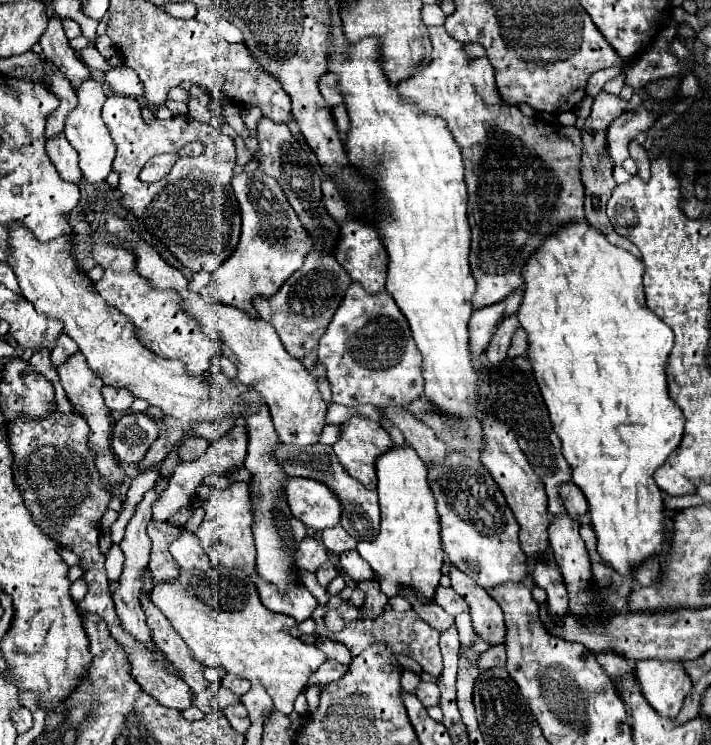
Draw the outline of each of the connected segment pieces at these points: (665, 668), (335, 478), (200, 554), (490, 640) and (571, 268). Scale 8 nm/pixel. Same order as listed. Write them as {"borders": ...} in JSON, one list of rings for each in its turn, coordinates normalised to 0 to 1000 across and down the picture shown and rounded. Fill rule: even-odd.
{"borders":[[[[899,886],[893,891],[899,923],[916,950],[935,961],[949,964],[972,926],[972,913],[958,889]]],[[[392,596],[387,604],[387,617],[398,628],[404,639],[432,639],[446,647],[454,647],[477,671],[480,677],[480,698],[477,706],[482,706],[502,728],[508,725],[525,725],[533,714],[533,674],[530,660],[516,658],[505,644],[488,639],[488,631],[477,623],[471,607],[466,599],[440,596],[432,601],[415,601],[412,596]]],[[[266,711],[257,714],[246,730],[241,730],[238,741],[249,752],[255,765],[291,765],[294,762],[294,746],[286,741],[277,719]]],[[[634,760],[632,776],[634,776],[634,789],[643,797],[648,797],[662,816],[668,851],[679,856],[688,867],[707,864],[710,862],[710,835],[707,835],[707,821],[702,811],[679,789],[674,789],[668,779],[646,768],[640,760]]],[[[826,295],[795,298],[795,301],[789,301],[789,306],[783,311],[772,314],[752,333],[752,338],[744,344],[741,354],[736,357],[733,370],[738,376],[738,389],[736,389],[736,405],[733,405],[730,419],[727,419],[730,435],[741,446],[741,462],[744,464],[741,464],[738,478],[741,478],[744,489],[747,489],[747,497],[752,502],[752,513],[758,515],[761,532],[764,532],[764,537],[769,542],[778,577],[789,588],[789,596],[792,596],[789,604],[792,604],[795,617],[806,628],[806,644],[820,658],[820,663],[823,663],[823,668],[828,674],[831,703],[834,703],[840,725],[842,725],[840,738],[842,738],[845,749],[851,754],[857,754],[868,768],[876,768],[876,773],[887,773],[887,765],[893,762],[893,757],[904,754],[913,746],[921,746],[930,738],[935,687],[932,687],[932,663],[921,652],[918,634],[955,599],[955,593],[961,588],[961,569],[963,569],[961,553],[955,550],[955,545],[941,532],[938,502],[935,502],[938,481],[941,481],[941,472],[947,467],[947,446],[944,446],[944,440],[938,440],[938,435],[930,435],[930,430],[921,421],[916,421],[916,416],[910,416],[907,395],[904,395],[904,384],[902,384],[904,365],[907,365],[907,354],[896,344],[857,328],[854,319],[842,309],[837,309]]]]}

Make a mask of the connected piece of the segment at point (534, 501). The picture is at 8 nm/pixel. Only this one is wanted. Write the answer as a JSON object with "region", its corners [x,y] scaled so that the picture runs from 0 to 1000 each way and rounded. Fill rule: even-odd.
{"region":[[[693,556],[679,561],[679,591],[682,601],[677,607],[677,623],[691,634],[693,644],[705,655],[716,682],[722,685],[727,701],[730,701],[730,728],[736,733],[736,741],[744,754],[772,754],[775,741],[772,741],[772,722],[769,722],[769,709],[775,703],[775,693],[769,687],[769,663],[767,652],[758,644],[758,639],[750,634],[744,626],[741,615],[736,612],[724,583],[716,577],[710,566],[702,566]]]}

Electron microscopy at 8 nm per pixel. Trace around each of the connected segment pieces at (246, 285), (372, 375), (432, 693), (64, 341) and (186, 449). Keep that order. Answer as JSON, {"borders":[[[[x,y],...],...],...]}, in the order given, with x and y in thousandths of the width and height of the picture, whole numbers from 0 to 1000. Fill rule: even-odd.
{"borders":[[[[367,228],[339,231],[328,239],[328,255],[339,274],[342,306],[333,336],[308,357],[297,379],[286,387],[286,400],[291,408],[319,408],[331,411],[350,424],[361,427],[361,416],[356,413],[356,400],[378,400],[384,397],[395,381],[423,360],[429,344],[440,333],[437,314],[426,306],[415,282],[404,271],[401,258],[395,255],[387,239],[378,239]]],[[[496,379],[457,451],[449,456],[449,483],[460,494],[471,542],[572,545],[595,529],[595,478],[589,478],[581,459],[572,427],[544,392],[525,397],[516,395],[508,381]]],[[[589,915],[584,932],[586,932],[586,937],[592,940],[592,945],[601,948],[601,950],[617,945],[617,923],[615,923],[615,918],[609,918],[609,915]]],[[[86,446],[80,467],[72,472],[72,491],[80,497],[97,478],[103,478],[103,475],[108,475],[108,472],[111,472],[108,462],[105,462],[100,454],[94,454],[91,446]]],[[[269,585],[257,593],[257,599],[252,601],[252,612],[255,612],[255,620],[269,620],[274,617],[277,612],[288,609],[294,601],[294,591],[288,588],[280,588],[280,585]]]]}

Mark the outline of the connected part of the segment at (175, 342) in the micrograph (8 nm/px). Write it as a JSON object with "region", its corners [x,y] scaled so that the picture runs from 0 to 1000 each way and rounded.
{"region":[[[134,328],[128,341],[136,354],[145,357],[145,370],[136,379],[136,392],[153,411],[162,411],[190,435],[190,448],[204,467],[212,467],[221,478],[260,486],[269,502],[286,502],[297,491],[297,481],[309,472],[308,456],[300,456],[286,446],[283,435],[255,413],[255,397],[246,389],[221,389],[207,373],[190,365],[190,341],[181,333],[159,328]]]}

